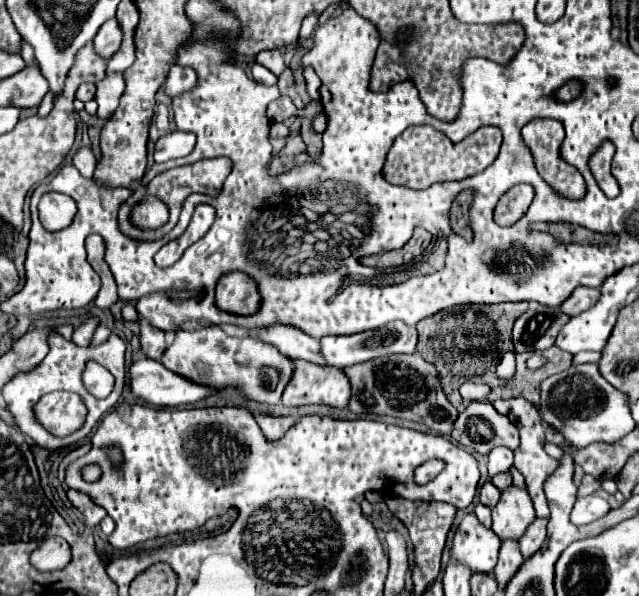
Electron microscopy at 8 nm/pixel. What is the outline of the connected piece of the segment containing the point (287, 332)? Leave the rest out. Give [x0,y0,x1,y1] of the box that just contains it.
[257,323,327,366]

